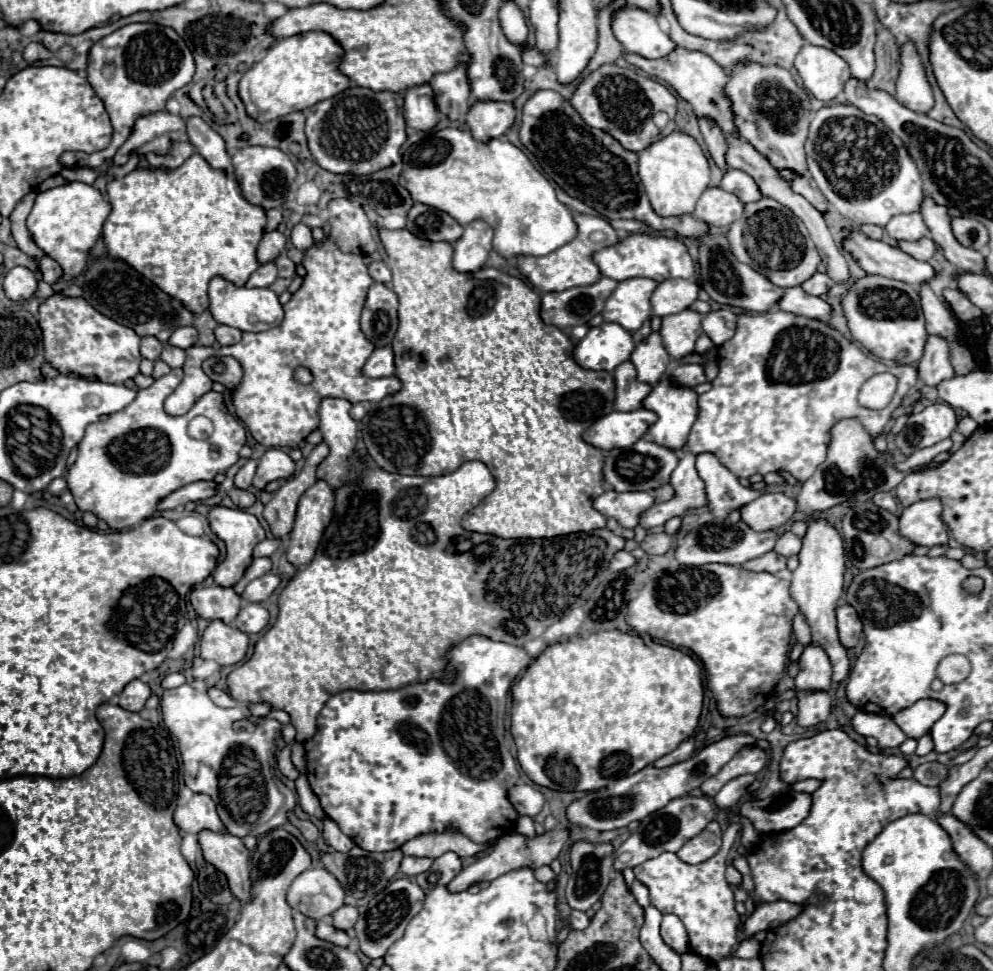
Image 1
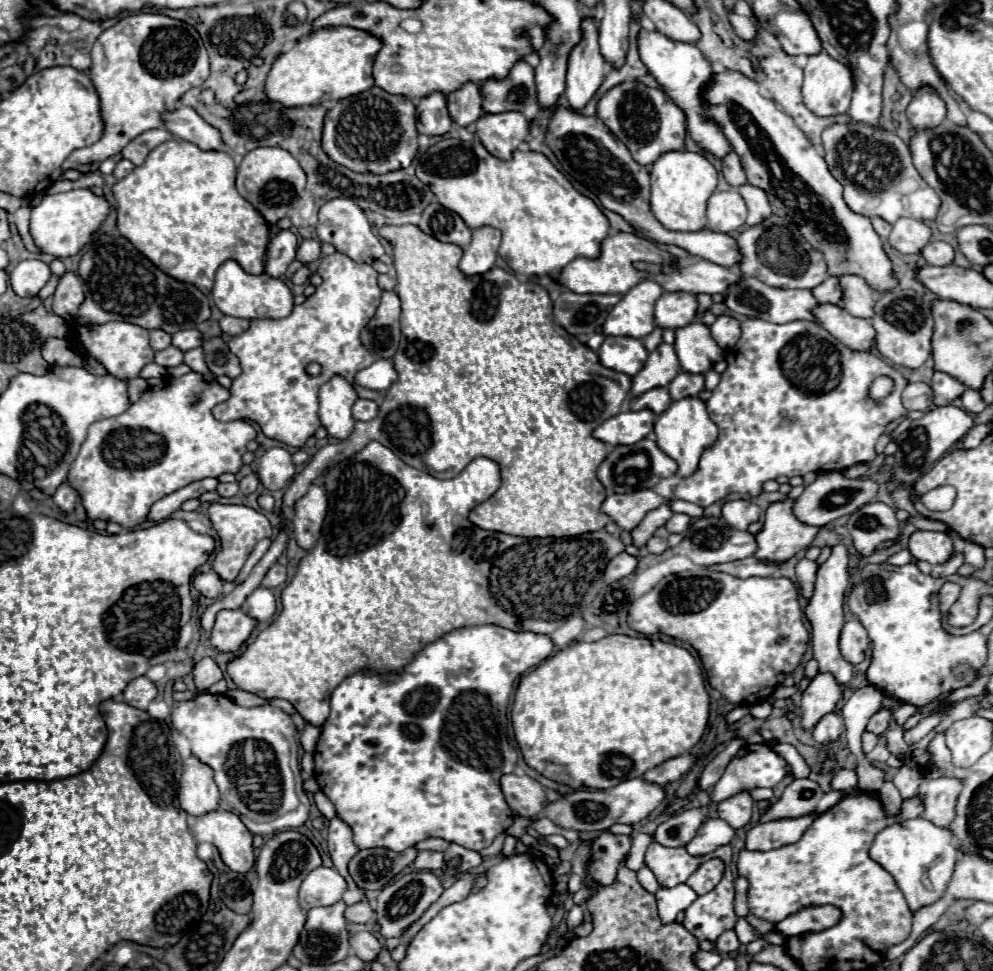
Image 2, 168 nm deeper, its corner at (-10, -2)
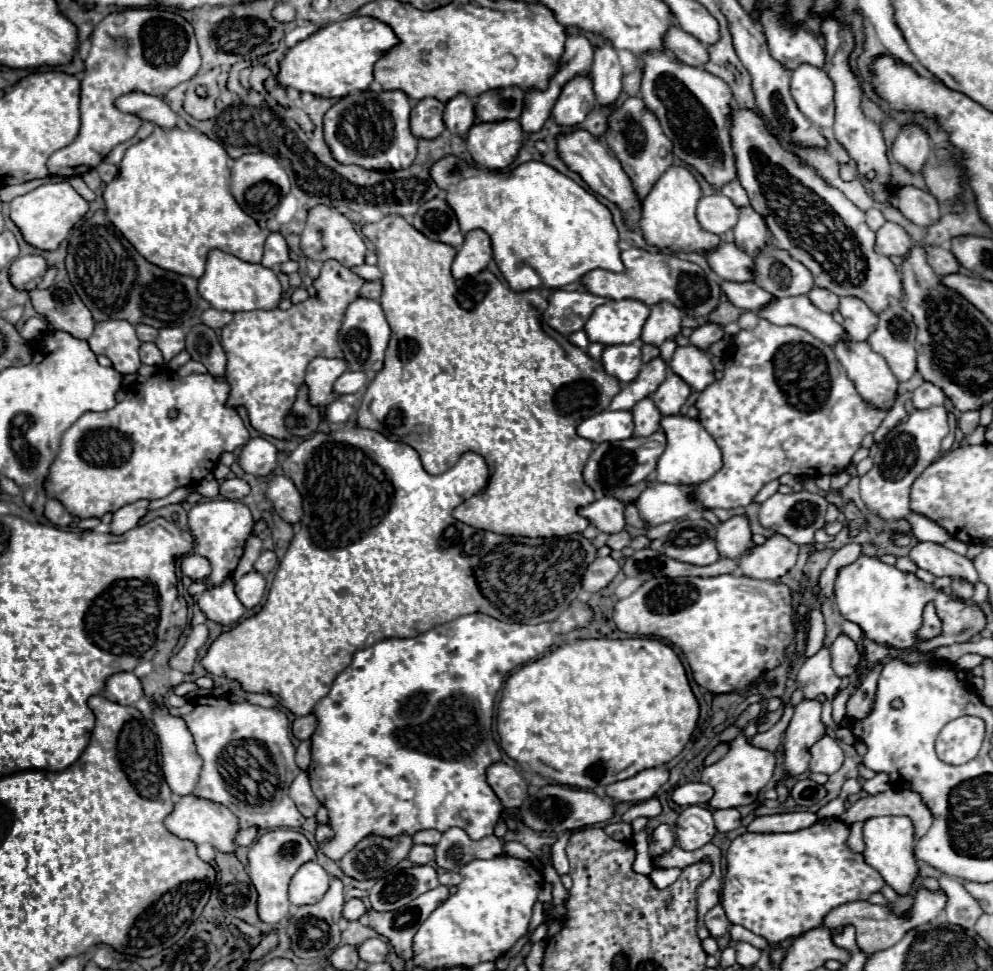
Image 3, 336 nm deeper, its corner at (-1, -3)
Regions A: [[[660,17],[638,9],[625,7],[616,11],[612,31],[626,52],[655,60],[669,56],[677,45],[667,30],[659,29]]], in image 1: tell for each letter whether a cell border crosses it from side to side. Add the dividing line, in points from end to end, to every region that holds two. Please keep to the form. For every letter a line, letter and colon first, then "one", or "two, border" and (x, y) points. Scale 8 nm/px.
A: one

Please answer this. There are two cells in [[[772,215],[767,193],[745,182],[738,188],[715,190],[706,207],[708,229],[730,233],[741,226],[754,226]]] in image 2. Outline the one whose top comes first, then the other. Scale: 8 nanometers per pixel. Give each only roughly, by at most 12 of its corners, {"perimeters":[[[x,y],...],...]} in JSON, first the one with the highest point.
{"perimeters":[[[745,182],[737,192],[747,204],[746,226],[772,215],[767,193]],[[737,188],[707,201],[708,229],[728,234],[746,226],[747,204]]]}

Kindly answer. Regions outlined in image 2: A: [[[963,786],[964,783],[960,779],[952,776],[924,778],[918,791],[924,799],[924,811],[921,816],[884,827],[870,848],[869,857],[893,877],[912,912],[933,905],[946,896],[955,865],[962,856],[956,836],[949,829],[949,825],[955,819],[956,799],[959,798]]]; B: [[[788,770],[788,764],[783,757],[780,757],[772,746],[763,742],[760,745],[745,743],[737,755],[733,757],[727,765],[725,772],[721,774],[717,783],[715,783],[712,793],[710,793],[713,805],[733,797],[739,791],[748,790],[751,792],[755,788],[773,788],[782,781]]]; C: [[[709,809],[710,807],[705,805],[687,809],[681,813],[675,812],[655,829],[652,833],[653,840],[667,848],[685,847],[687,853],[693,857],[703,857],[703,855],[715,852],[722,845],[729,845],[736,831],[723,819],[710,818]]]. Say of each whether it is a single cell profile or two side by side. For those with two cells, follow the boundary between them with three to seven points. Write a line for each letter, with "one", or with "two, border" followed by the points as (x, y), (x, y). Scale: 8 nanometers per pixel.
A: two, border (919, 816), (930, 820), (938, 826), (946, 826), (948, 828)
B: one
C: two, border (710, 818), (698, 829), (686, 846)

